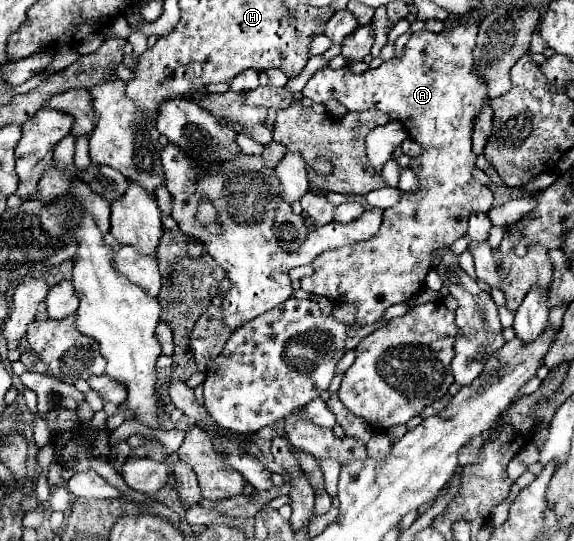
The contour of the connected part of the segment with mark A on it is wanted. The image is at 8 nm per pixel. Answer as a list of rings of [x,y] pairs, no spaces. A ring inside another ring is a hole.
[[[463,22],[453,28],[447,28],[439,34],[421,30],[413,32],[409,42],[403,48],[403,56],[395,56],[383,62],[377,70],[367,70],[365,74],[355,74],[347,66],[341,70],[323,68],[319,70],[303,88],[303,96],[317,102],[327,104],[329,100],[337,100],[349,112],[365,112],[377,108],[385,114],[397,114],[397,120],[407,130],[409,138],[421,144],[423,154],[411,158],[411,168],[419,176],[419,192],[417,194],[401,194],[401,200],[387,208],[383,214],[383,222],[379,232],[365,242],[355,242],[349,246],[341,246],[335,250],[327,250],[313,260],[315,272],[309,278],[301,278],[301,288],[305,292],[313,292],[325,296],[333,302],[357,302],[357,324],[373,324],[379,320],[385,308],[393,304],[405,302],[409,296],[417,294],[425,286],[425,274],[431,268],[431,254],[441,244],[451,246],[457,238],[467,232],[467,216],[471,212],[487,212],[493,202],[493,192],[473,180],[475,170],[475,154],[471,150],[471,132],[475,118],[487,104],[487,84],[473,70],[473,50],[479,26],[475,22]]]

